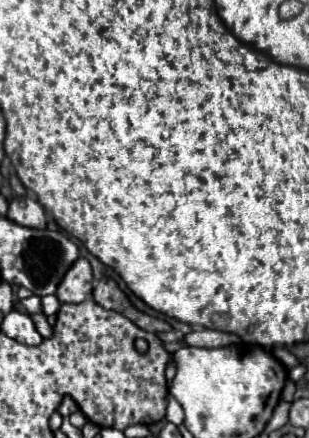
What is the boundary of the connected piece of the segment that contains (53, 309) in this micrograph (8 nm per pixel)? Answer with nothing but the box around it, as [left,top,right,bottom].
[42,295,60,315]

